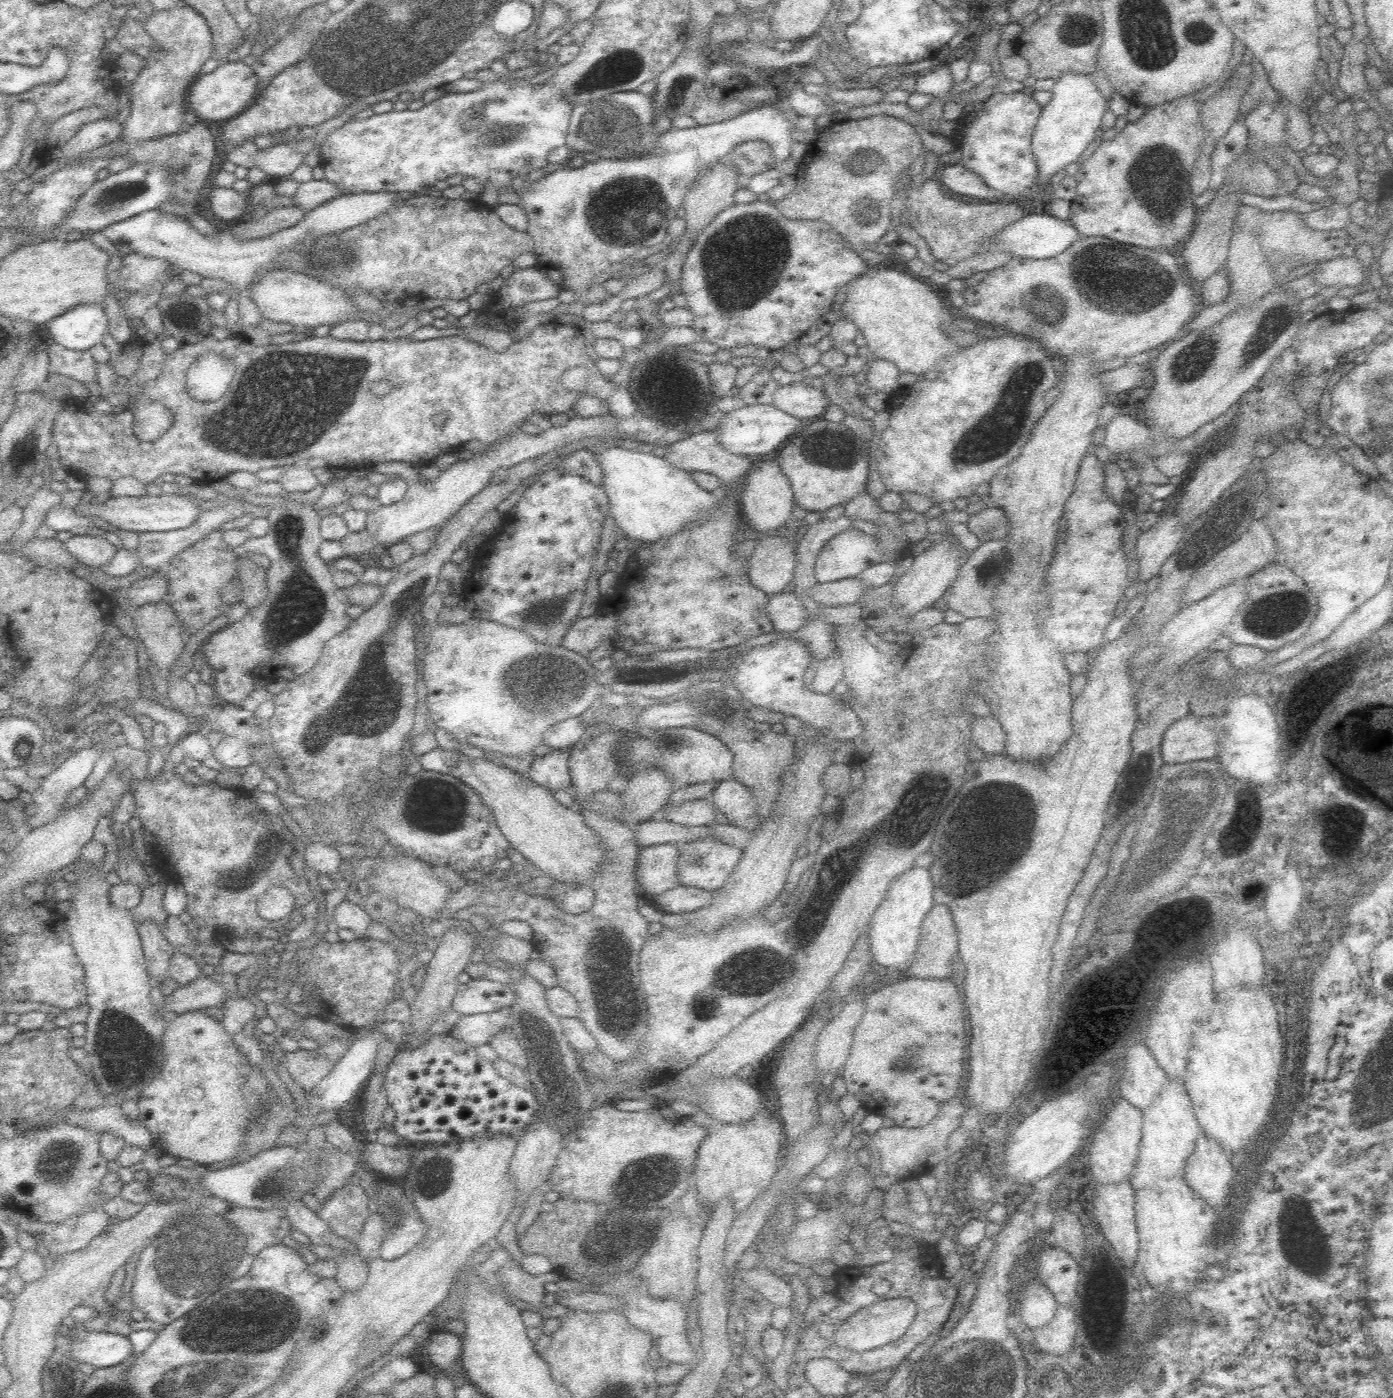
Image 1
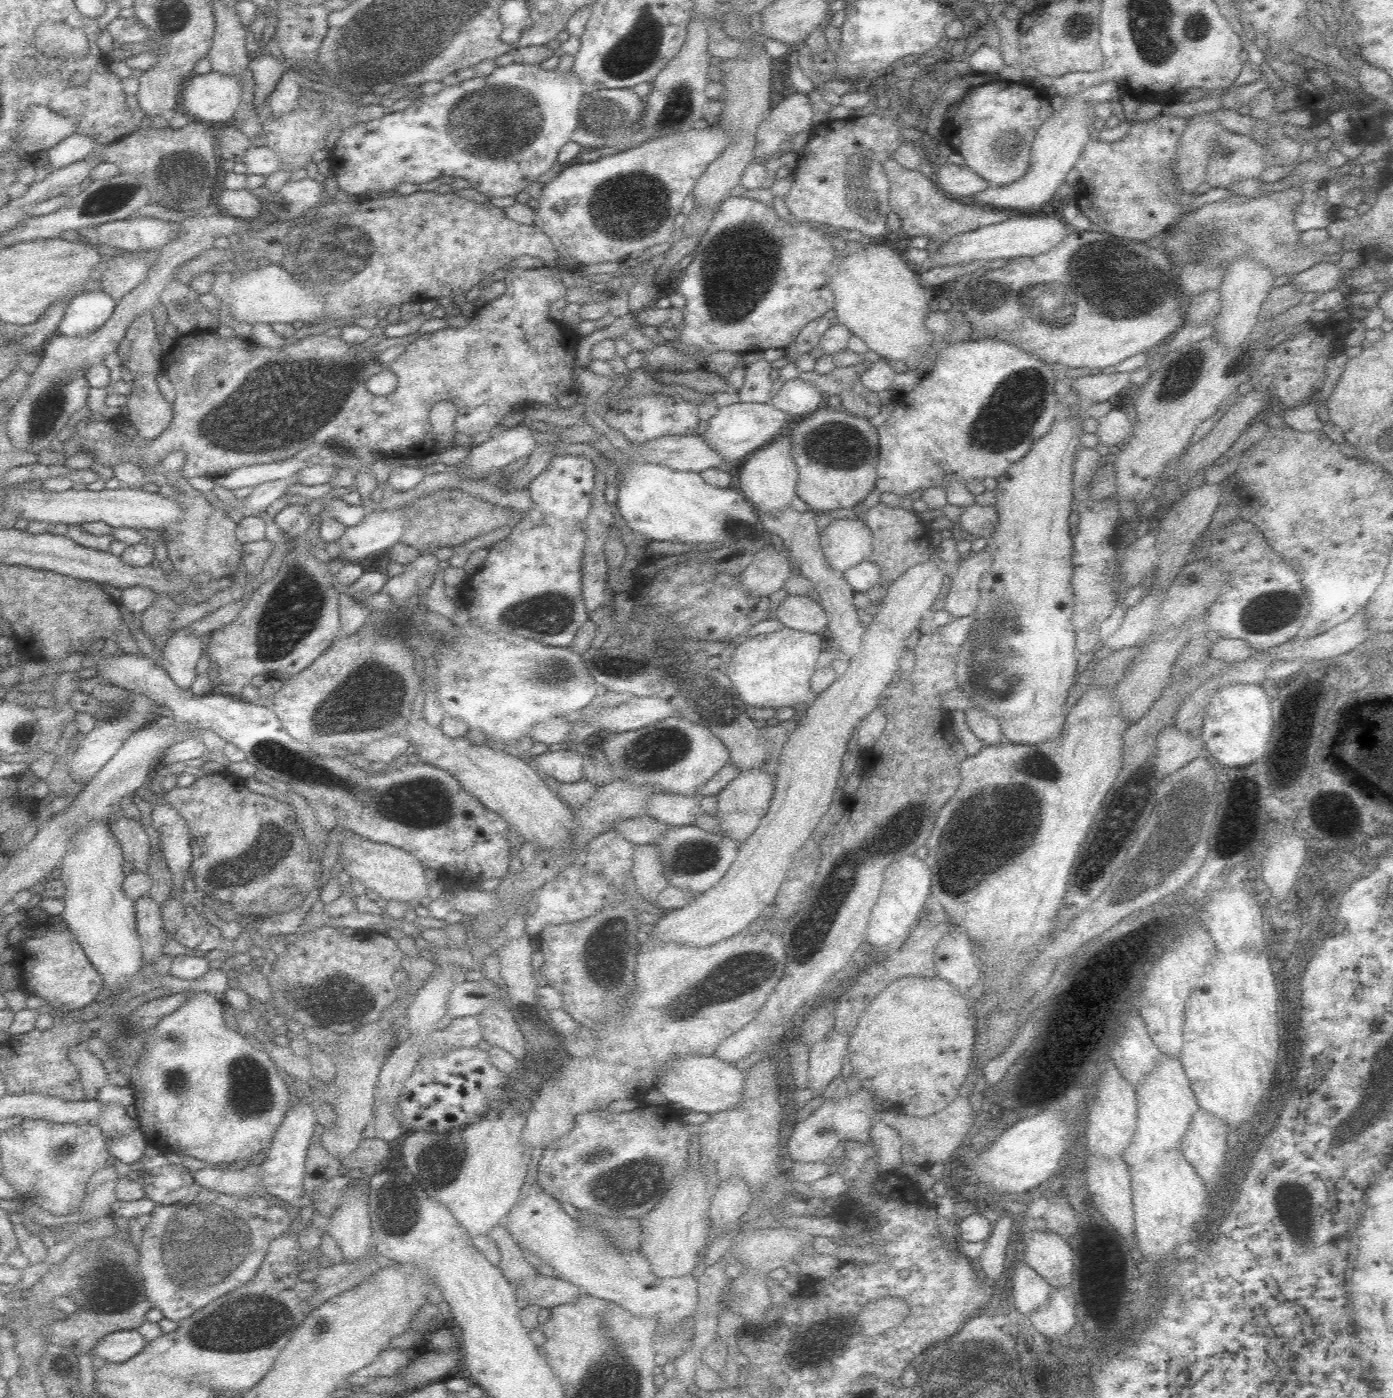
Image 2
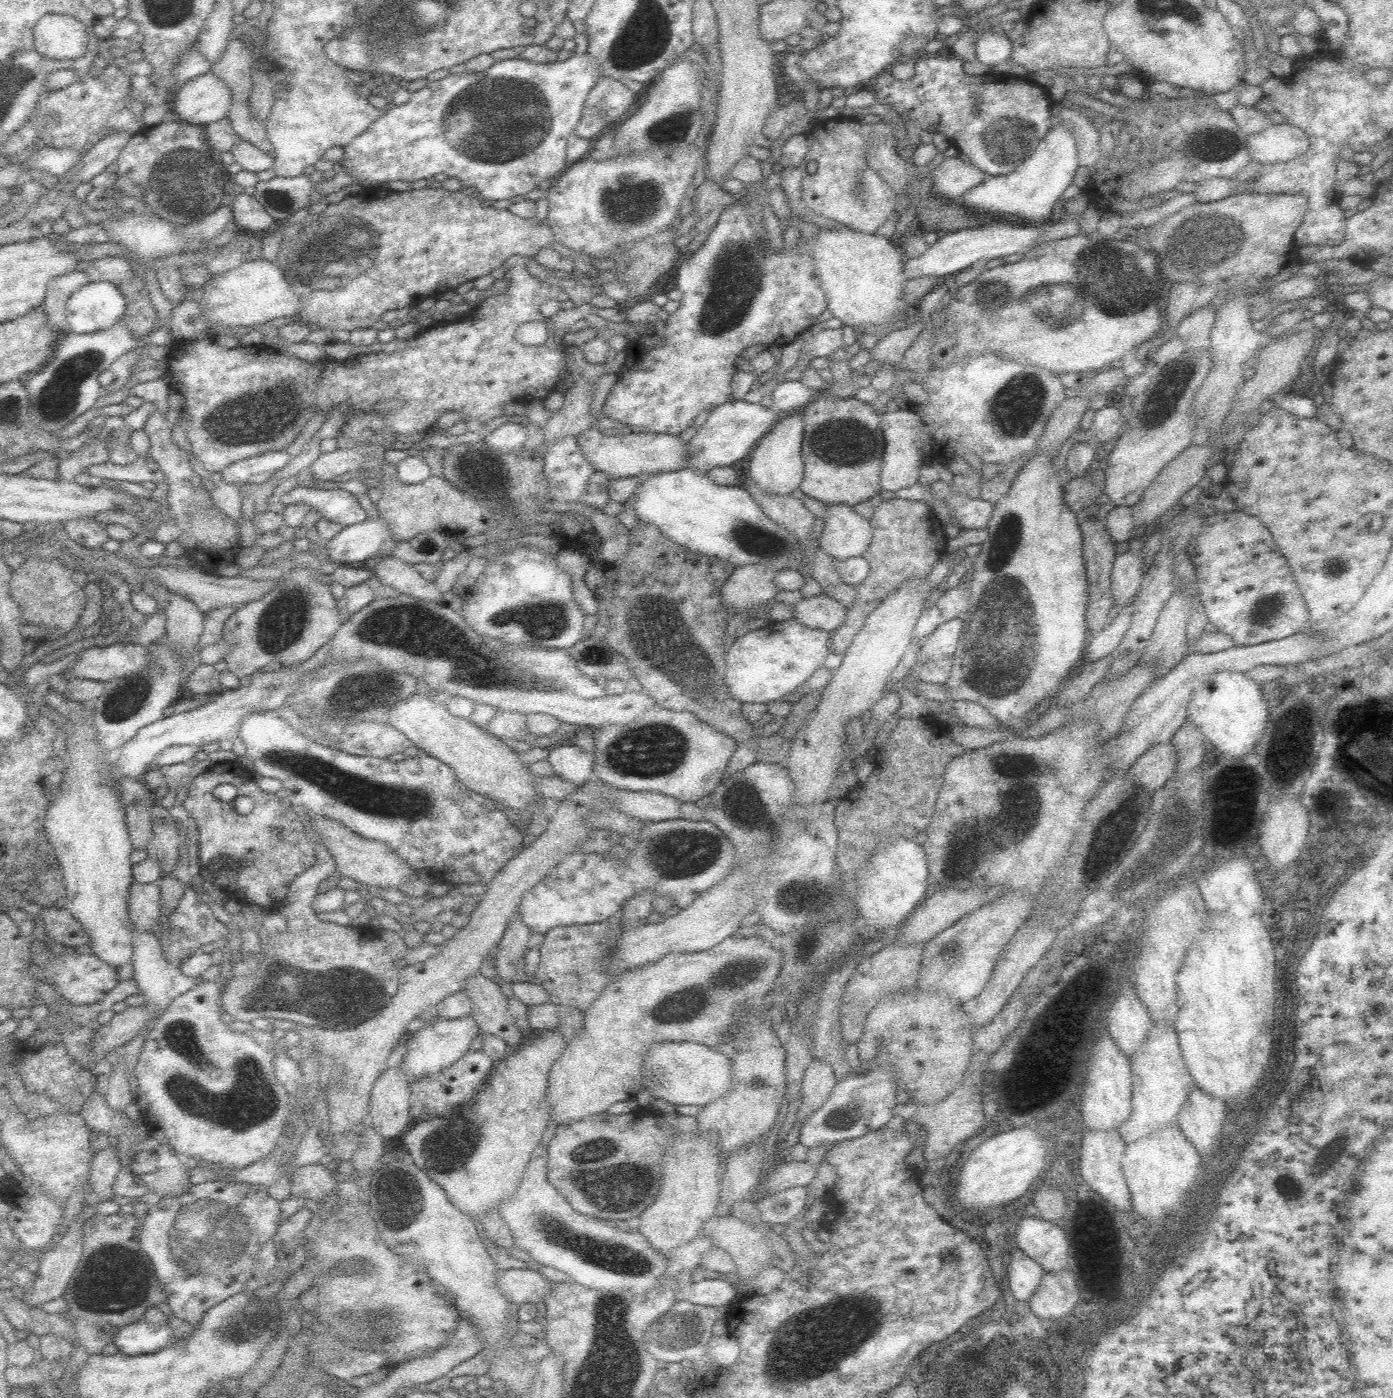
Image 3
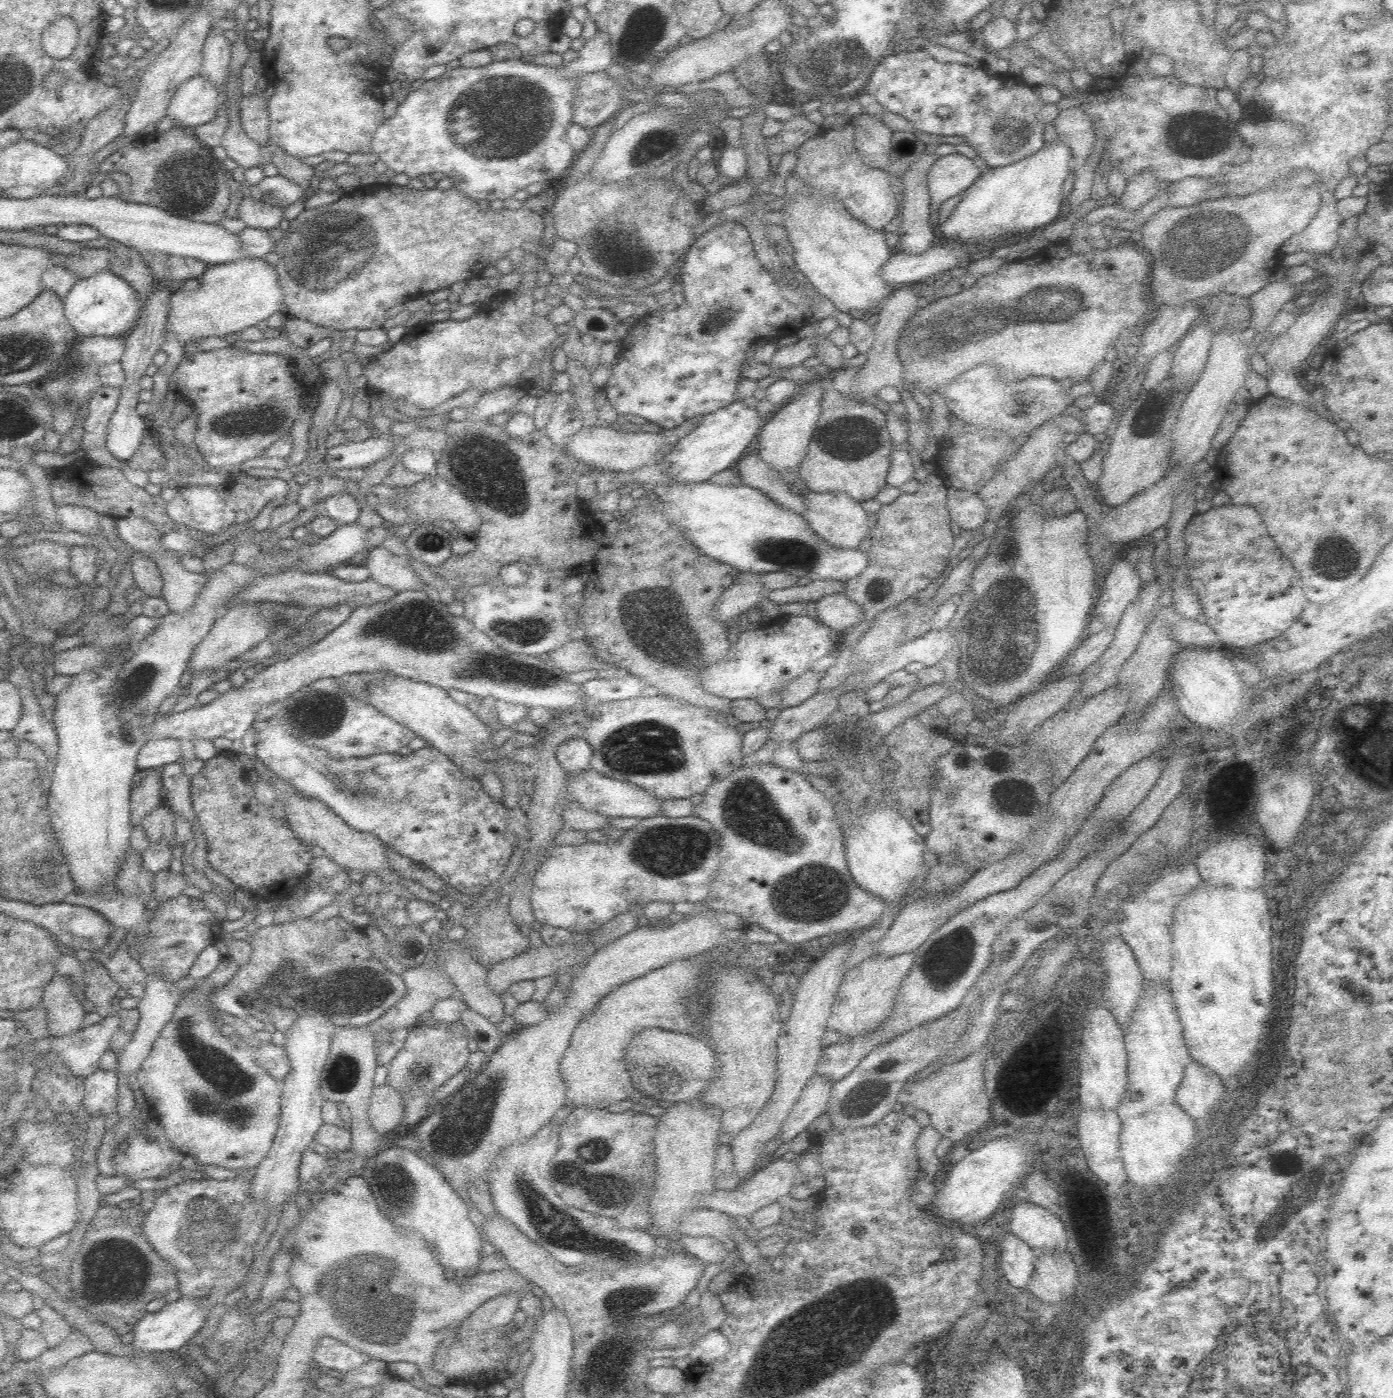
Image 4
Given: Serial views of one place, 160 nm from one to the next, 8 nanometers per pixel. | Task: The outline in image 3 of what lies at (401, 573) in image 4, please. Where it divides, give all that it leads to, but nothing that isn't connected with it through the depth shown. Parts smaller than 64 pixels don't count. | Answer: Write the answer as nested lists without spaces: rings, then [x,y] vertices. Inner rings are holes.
[[[394,555],[378,557],[376,568],[372,571],[382,585],[391,587],[402,594],[436,603],[446,603],[447,596],[442,594],[435,582],[420,575],[414,565],[408,564]]]

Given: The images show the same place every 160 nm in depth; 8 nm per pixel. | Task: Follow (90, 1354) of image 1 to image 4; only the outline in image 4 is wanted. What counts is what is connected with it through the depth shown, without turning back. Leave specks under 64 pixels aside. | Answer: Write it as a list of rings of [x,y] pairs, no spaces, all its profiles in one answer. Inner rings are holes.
[[[178,1298],[176,1302],[166,1303],[161,1309],[154,1314],[147,1313],[134,1328],[134,1340],[130,1345],[139,1354],[152,1354],[158,1351],[163,1354],[176,1353],[176,1350],[185,1348],[186,1342],[202,1331],[207,1320],[206,1305],[193,1298]]]

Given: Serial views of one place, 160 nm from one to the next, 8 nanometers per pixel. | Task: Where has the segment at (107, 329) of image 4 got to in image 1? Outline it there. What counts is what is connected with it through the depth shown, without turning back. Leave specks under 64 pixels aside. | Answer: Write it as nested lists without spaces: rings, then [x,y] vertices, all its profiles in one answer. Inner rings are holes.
[[[80,304],[54,318],[44,329],[54,343],[68,350],[86,351],[100,344],[107,334],[107,317],[102,304]]]

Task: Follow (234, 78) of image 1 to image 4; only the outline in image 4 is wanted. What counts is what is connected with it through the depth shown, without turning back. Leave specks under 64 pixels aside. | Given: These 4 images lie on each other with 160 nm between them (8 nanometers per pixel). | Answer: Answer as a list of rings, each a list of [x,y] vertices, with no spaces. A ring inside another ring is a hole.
[[[198,74],[178,87],[169,102],[167,116],[175,126],[192,130],[214,119],[222,100],[219,87]]]

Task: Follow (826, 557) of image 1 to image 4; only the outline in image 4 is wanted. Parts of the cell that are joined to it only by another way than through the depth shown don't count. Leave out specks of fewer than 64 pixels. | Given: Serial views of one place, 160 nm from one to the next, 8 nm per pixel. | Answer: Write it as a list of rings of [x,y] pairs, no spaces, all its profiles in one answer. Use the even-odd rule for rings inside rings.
[[[810,491],[806,498],[803,517],[824,543],[836,548],[858,549],[861,542],[869,536],[870,527],[866,512],[858,502],[845,492]]]

